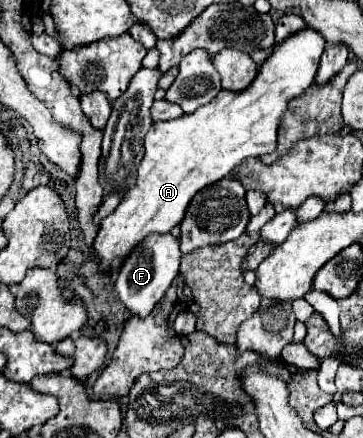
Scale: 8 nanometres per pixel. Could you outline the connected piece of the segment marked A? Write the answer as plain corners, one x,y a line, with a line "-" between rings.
305,28
275,46
261,72
243,92
221,90
209,104
175,120
157,120
145,136
145,156
135,186
123,196
113,214
101,220
95,238
95,260
81,266
81,276
115,270
113,260
125,260
149,232
169,232
181,222
189,200
205,186
229,176
231,168
249,156
263,156
277,146
279,118
287,102
301,96
317,74
325,40
319,32

